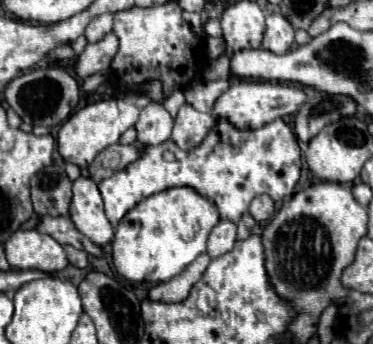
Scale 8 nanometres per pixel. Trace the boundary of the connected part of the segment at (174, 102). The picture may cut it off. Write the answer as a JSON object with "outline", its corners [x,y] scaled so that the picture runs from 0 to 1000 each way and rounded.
{"outline":[[[483,256],[461,262],[461,273],[456,273],[456,279],[445,279],[445,291],[440,291],[434,302],[440,302],[440,314],[445,314],[461,337],[472,337],[477,314],[493,302],[493,273],[488,273],[488,262],[483,262]]]}

